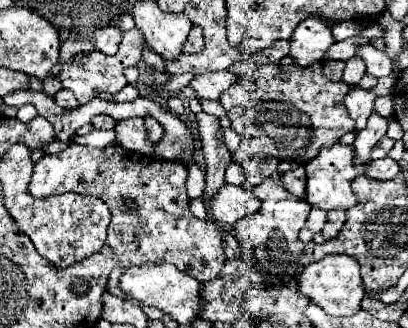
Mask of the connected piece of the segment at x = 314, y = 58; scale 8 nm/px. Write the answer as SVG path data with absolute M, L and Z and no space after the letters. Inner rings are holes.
M309 16L295 28L291 36L289 54L295 60L295 64L305 68L313 62L323 62L333 42L335 38L331 36L331 28L319 16Z

